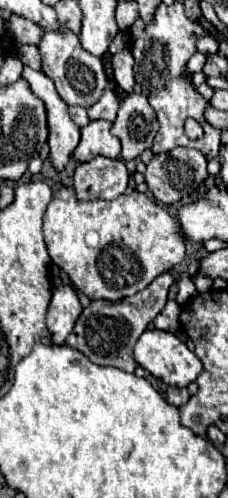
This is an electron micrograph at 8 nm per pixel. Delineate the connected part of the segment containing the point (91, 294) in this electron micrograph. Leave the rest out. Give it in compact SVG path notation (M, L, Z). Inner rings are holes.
M63 186L53 194L51 204L45 212L45 244L51 262L57 264L73 282L73 286L85 294L89 300L109 300L117 302L121 298L133 296L147 288L159 274L171 270L185 258L185 240L179 222L159 208L151 198L141 192L121 194L115 200L91 200L83 202L75 196L73 186ZM103 254L103 276L99 268L99 256Z

